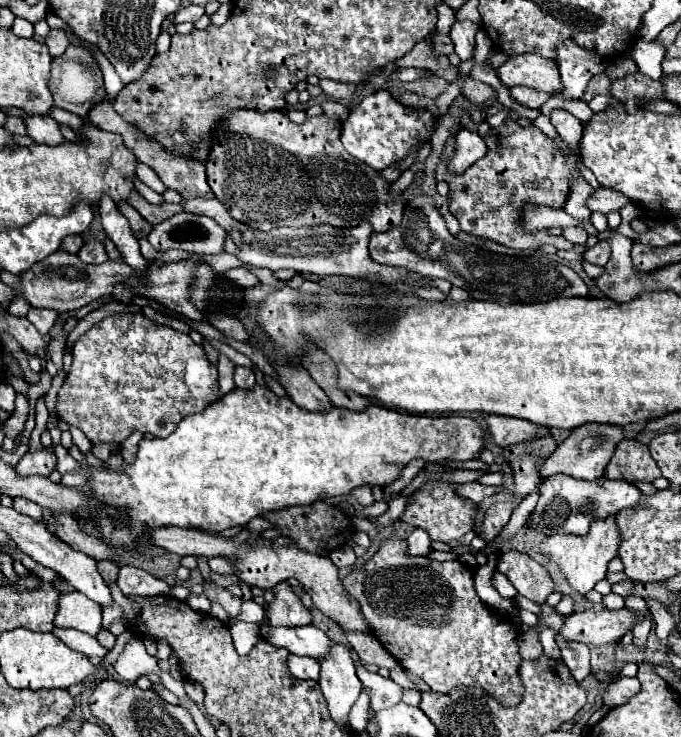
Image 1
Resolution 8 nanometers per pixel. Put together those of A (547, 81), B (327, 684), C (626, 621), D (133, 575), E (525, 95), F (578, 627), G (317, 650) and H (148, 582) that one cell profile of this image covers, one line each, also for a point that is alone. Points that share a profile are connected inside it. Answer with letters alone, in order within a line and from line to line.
A
B
C F
D H
E
G

